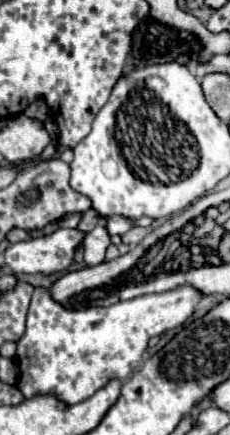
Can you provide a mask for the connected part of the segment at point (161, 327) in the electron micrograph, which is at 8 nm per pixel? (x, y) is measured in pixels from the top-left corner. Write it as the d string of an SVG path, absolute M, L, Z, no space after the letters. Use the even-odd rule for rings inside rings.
M38 287L32 295L26 333L18 341L16 363L20 367L20 381L16 387L24 397L54 393L64 403L74 405L94 395L114 377L126 381L142 361L148 341L188 321L202 297L194 287L176 287L164 293L120 301L110 307L72 311L56 303L50 289Z

